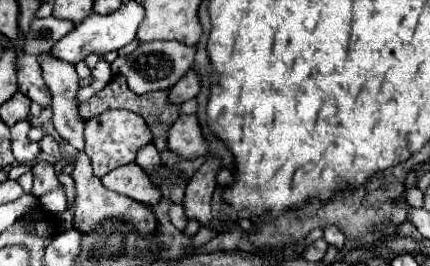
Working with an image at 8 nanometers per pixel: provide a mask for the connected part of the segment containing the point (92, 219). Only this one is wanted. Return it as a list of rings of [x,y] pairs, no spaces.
[[[79,153],[75,163],[73,163],[73,181],[75,181],[75,191],[77,191],[77,197],[75,197],[75,203],[73,203],[73,211],[75,211],[75,229],[79,231],[91,231],[95,227],[95,223],[107,219],[107,217],[121,217],[125,219],[137,233],[141,235],[149,235],[155,231],[155,217],[153,213],[149,211],[147,205],[139,203],[139,201],[133,201],[129,197],[123,197],[119,193],[111,193],[109,189],[105,189],[101,185],[101,181],[93,175],[91,171],[91,161],[87,161],[87,155],[85,153]]]

